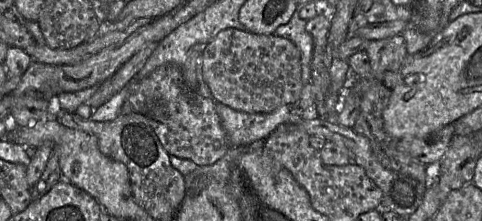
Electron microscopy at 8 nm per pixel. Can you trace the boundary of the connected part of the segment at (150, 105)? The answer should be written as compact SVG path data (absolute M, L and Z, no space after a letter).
M164 64L128 85L128 96L121 115L137 115L149 125L170 156L191 160L199 167L211 166L224 157L230 148L215 102L186 85L181 67Z

